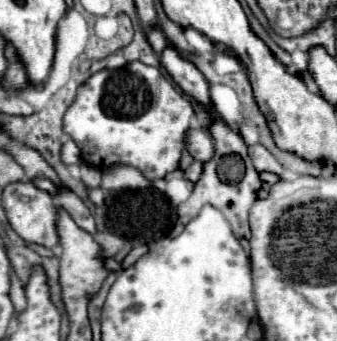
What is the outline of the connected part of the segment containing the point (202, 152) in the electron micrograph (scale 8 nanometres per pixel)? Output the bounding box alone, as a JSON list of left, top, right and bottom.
[187,127,213,161]

